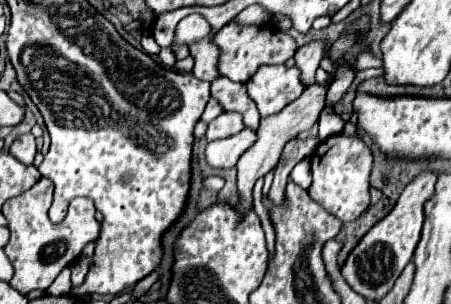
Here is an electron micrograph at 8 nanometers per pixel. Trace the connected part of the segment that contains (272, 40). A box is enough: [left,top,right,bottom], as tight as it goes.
[213,22,297,83]

